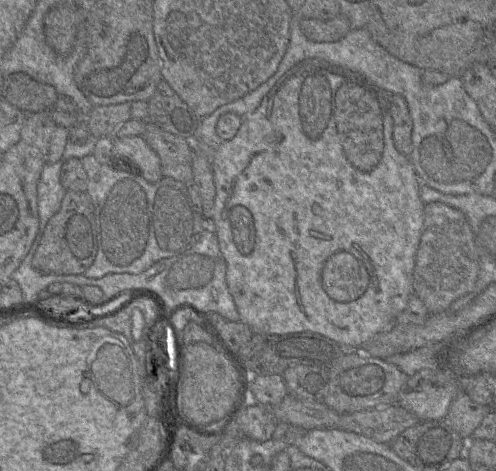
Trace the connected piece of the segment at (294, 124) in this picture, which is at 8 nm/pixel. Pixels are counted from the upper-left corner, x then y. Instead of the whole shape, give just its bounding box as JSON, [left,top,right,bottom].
[208,58,424,347]

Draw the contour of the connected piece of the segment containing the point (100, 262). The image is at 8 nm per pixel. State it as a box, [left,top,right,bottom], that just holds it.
[81,154,207,279]

